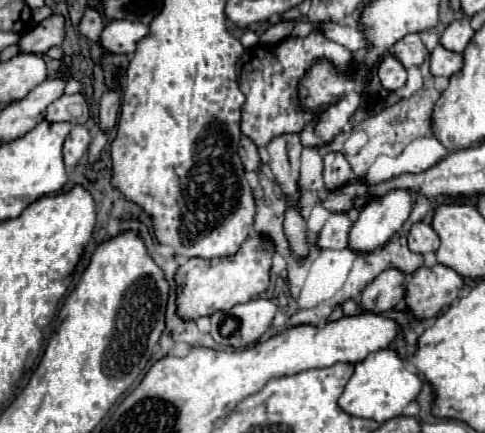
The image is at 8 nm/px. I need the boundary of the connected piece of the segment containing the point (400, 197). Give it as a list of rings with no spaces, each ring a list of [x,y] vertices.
[[[390,191],[384,197],[370,201],[350,229],[348,247],[358,253],[370,253],[374,247],[388,243],[408,219],[412,211],[410,191]]]

